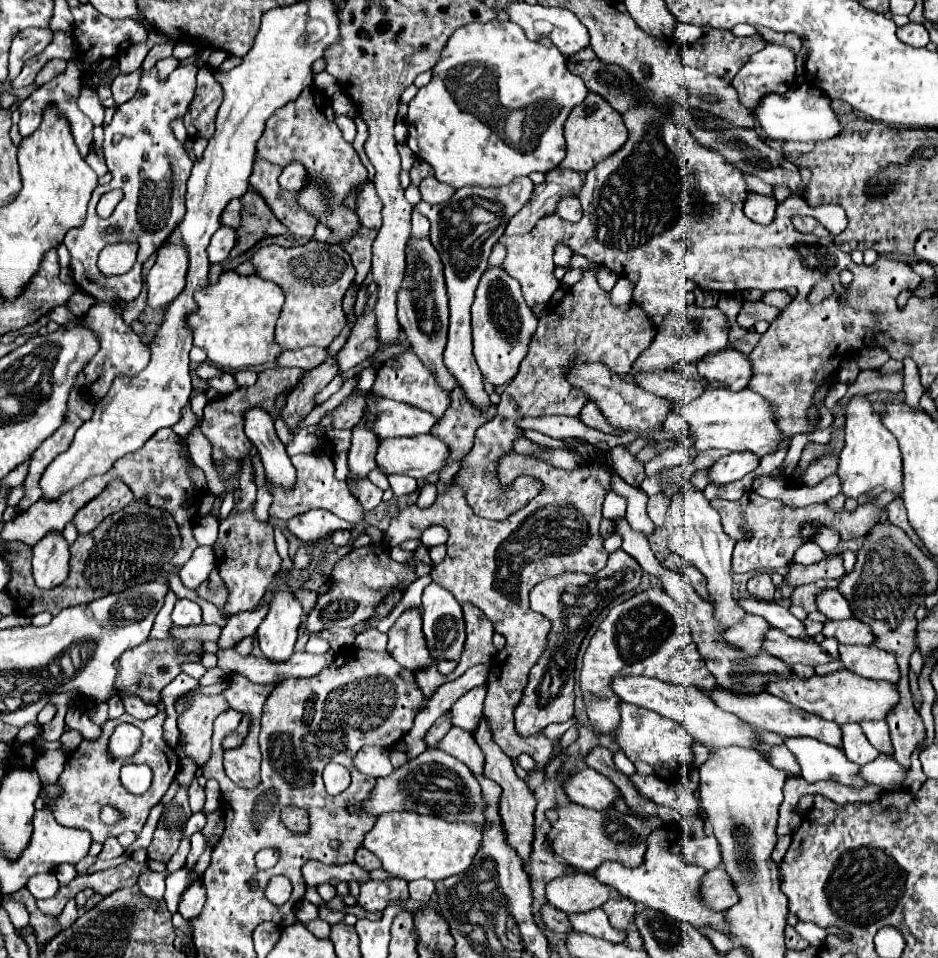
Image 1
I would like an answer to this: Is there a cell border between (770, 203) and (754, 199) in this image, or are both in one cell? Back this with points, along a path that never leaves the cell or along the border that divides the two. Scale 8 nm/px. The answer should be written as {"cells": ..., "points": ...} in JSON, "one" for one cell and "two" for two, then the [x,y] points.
{"cells":"one","points":[[762,203]]}

